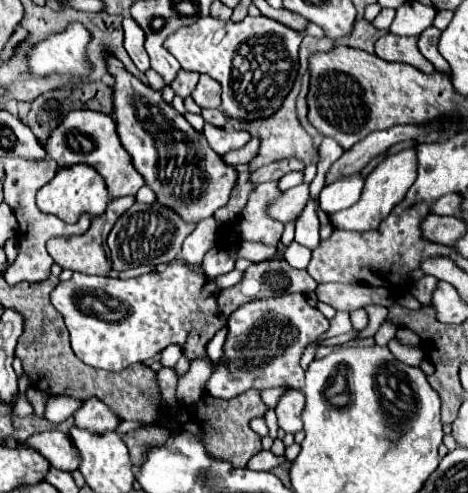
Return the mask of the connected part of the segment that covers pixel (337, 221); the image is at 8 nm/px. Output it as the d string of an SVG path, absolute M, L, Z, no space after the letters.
M409 147L405 151L393 153L389 157L385 157L375 169L373 173L365 179L365 187L363 187L363 195L361 199L351 205L349 209L343 209L335 215L329 215L329 221L337 227L337 229L347 229L347 231L371 231L377 229L377 225L395 209L395 205L405 197L407 189L413 185L415 181L415 173L417 173L417 153L415 147Z

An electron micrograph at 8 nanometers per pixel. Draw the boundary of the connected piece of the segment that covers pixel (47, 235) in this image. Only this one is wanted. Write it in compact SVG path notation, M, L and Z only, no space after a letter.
M7 157L5 159L5 181L3 181L5 203L13 209L17 223L19 223L19 257L5 273L5 281L9 285L19 285L23 281L43 283L45 279L49 279L53 259L47 253L45 243L57 235L83 235L83 233L87 233L87 229L91 225L89 215L85 219L79 219L79 223L75 223L75 225L67 225L59 217L43 213L37 207L37 203L35 203L37 191L43 185L47 185L47 181L51 181L51 177L55 177L55 173L57 173L57 163L53 159L45 159L45 161L27 161L27 159L19 159L19 157Z

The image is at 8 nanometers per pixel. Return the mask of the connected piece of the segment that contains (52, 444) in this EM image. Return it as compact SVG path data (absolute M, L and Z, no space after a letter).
M47 431L31 435L25 445L39 451L47 461L51 461L53 467L61 471L77 471L79 469L79 451L75 449L75 443L69 435L61 431Z

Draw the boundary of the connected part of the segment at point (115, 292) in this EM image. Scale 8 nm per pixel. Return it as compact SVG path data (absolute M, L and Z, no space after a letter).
M175 259L163 273L145 273L133 279L113 279L73 273L69 281L63 281L51 293L51 303L63 315L65 327L71 337L71 347L75 355L97 369L121 371L133 363L143 363L169 345L179 345L189 361L207 355L207 343L213 339L215 331L227 325L227 317L219 313L217 297L221 287L205 271L195 271L185 265L183 259Z

